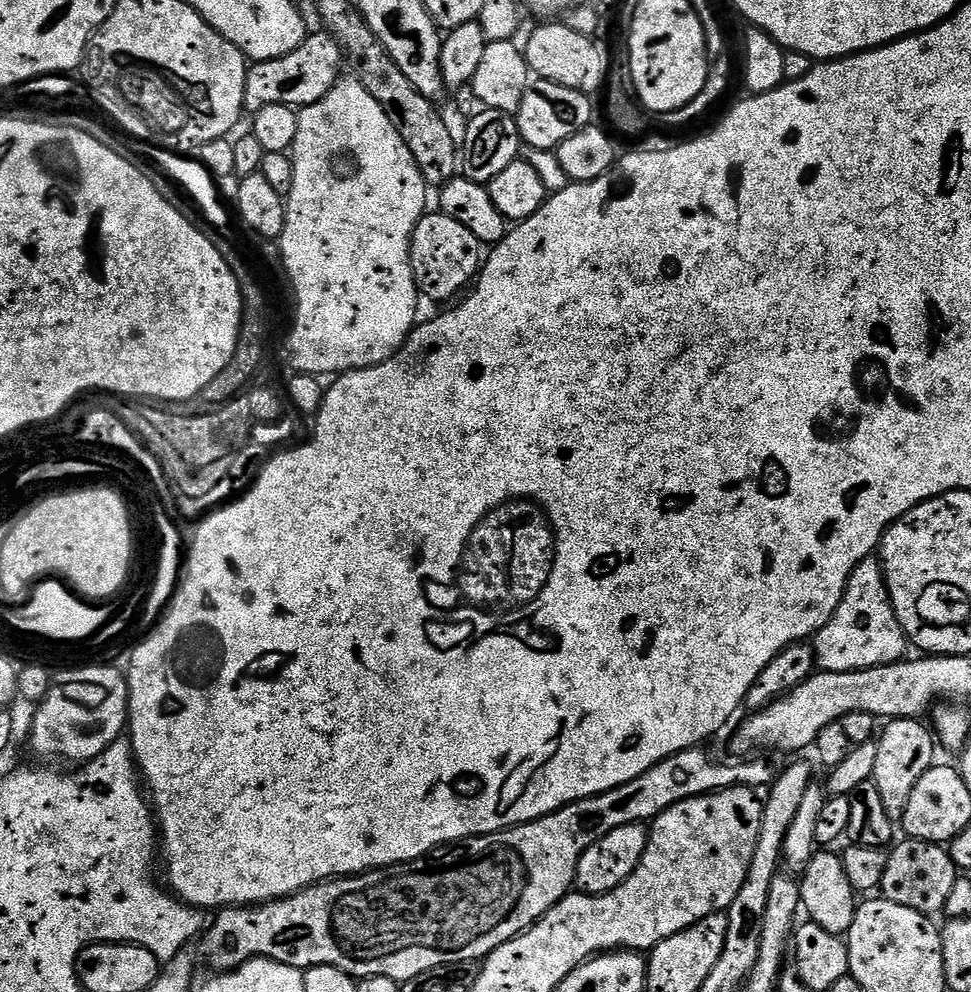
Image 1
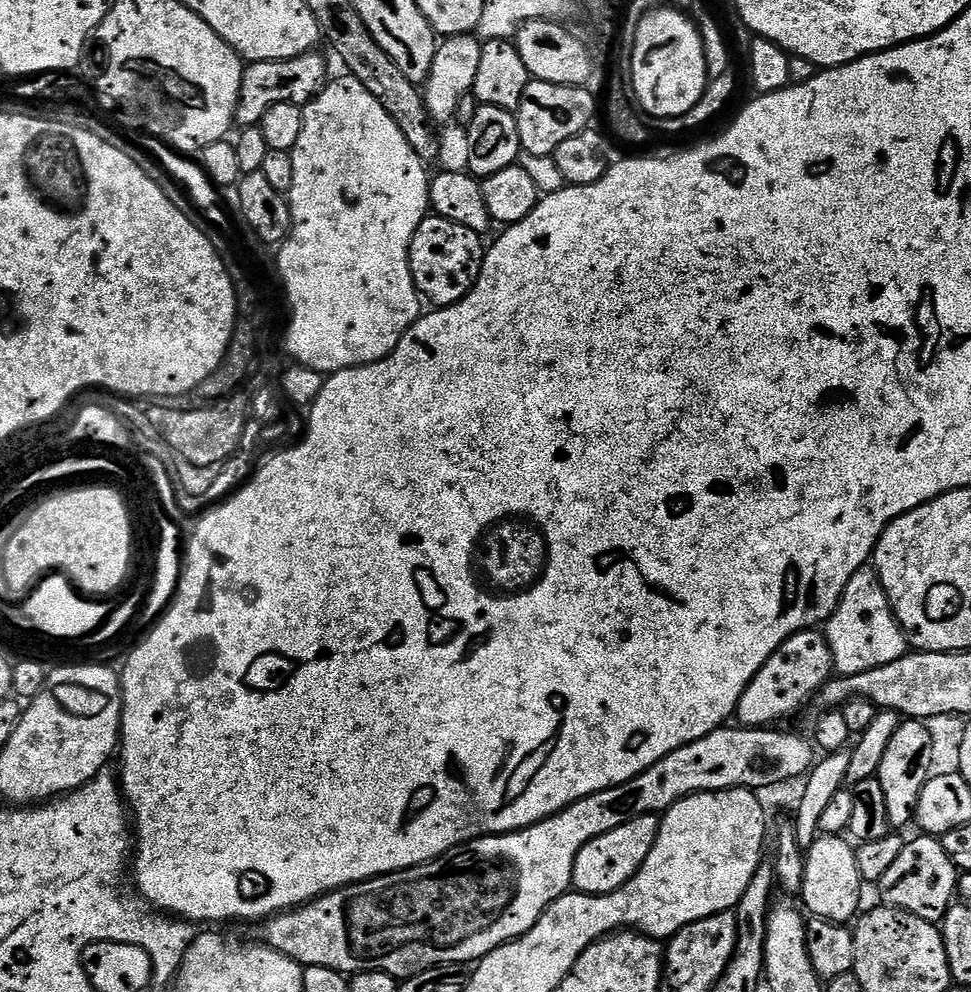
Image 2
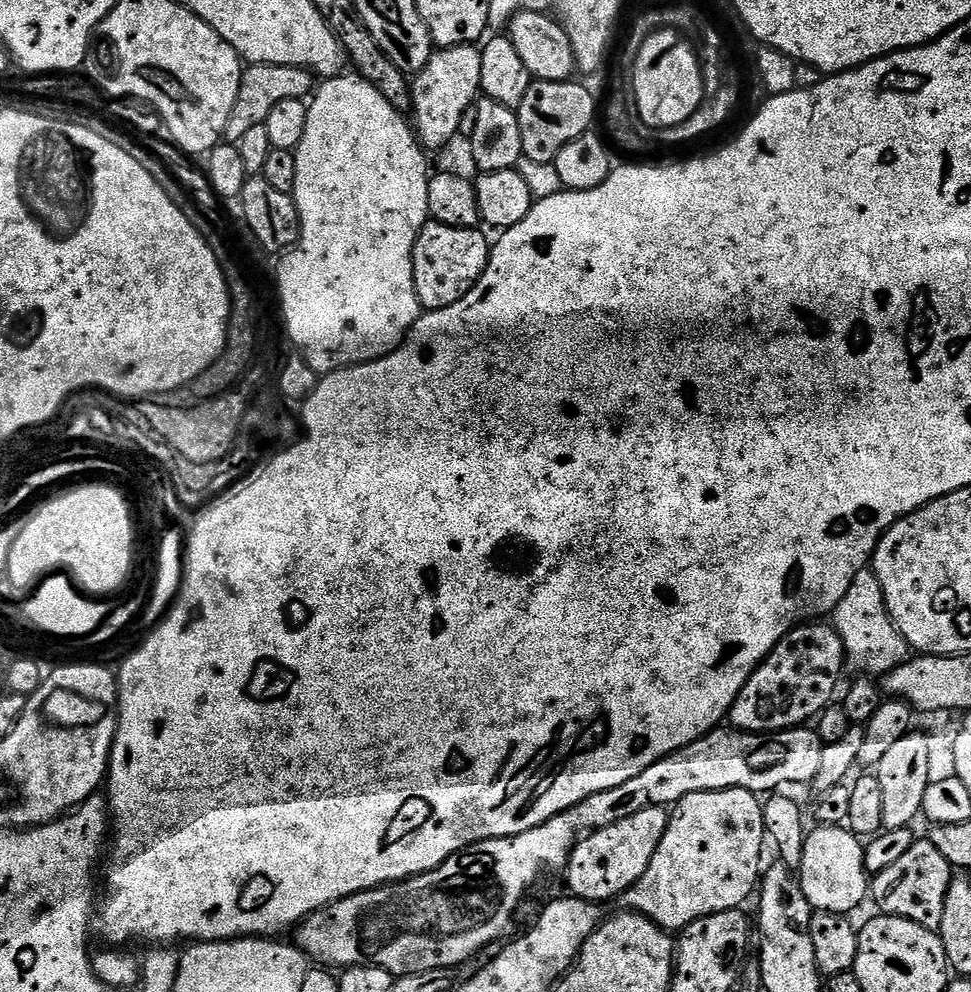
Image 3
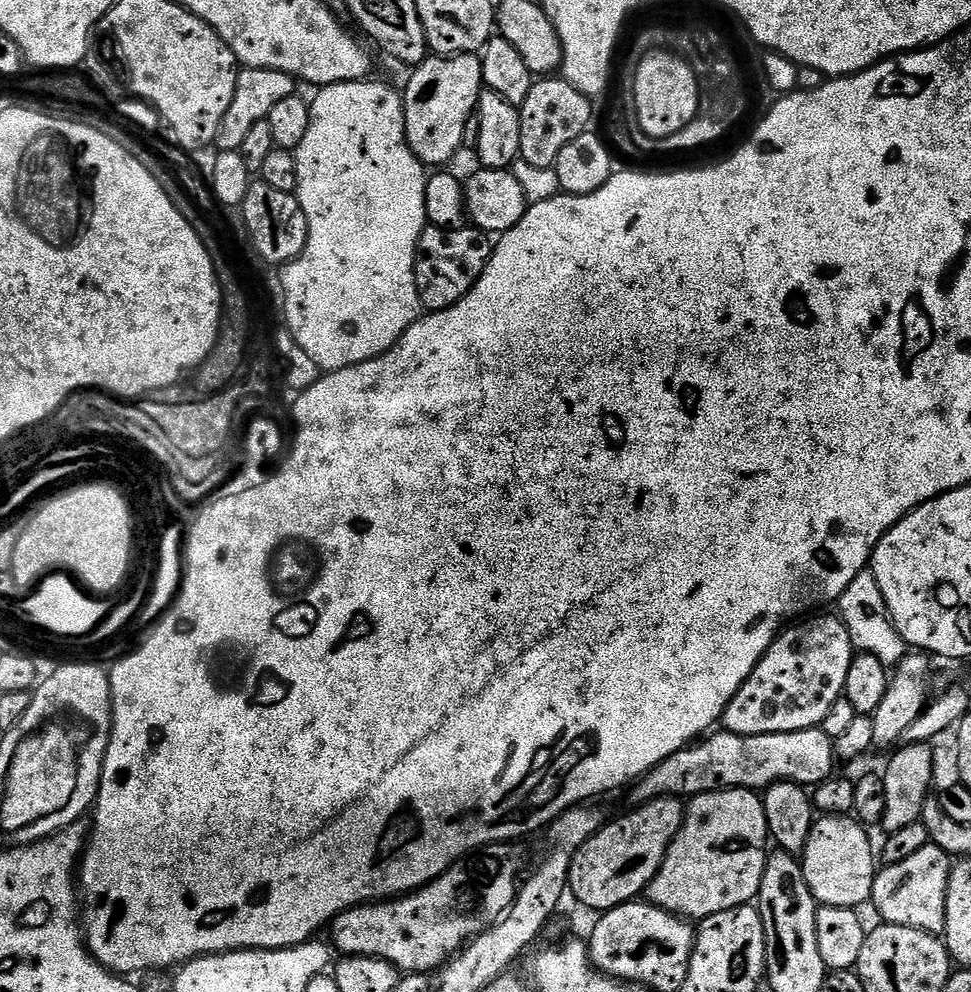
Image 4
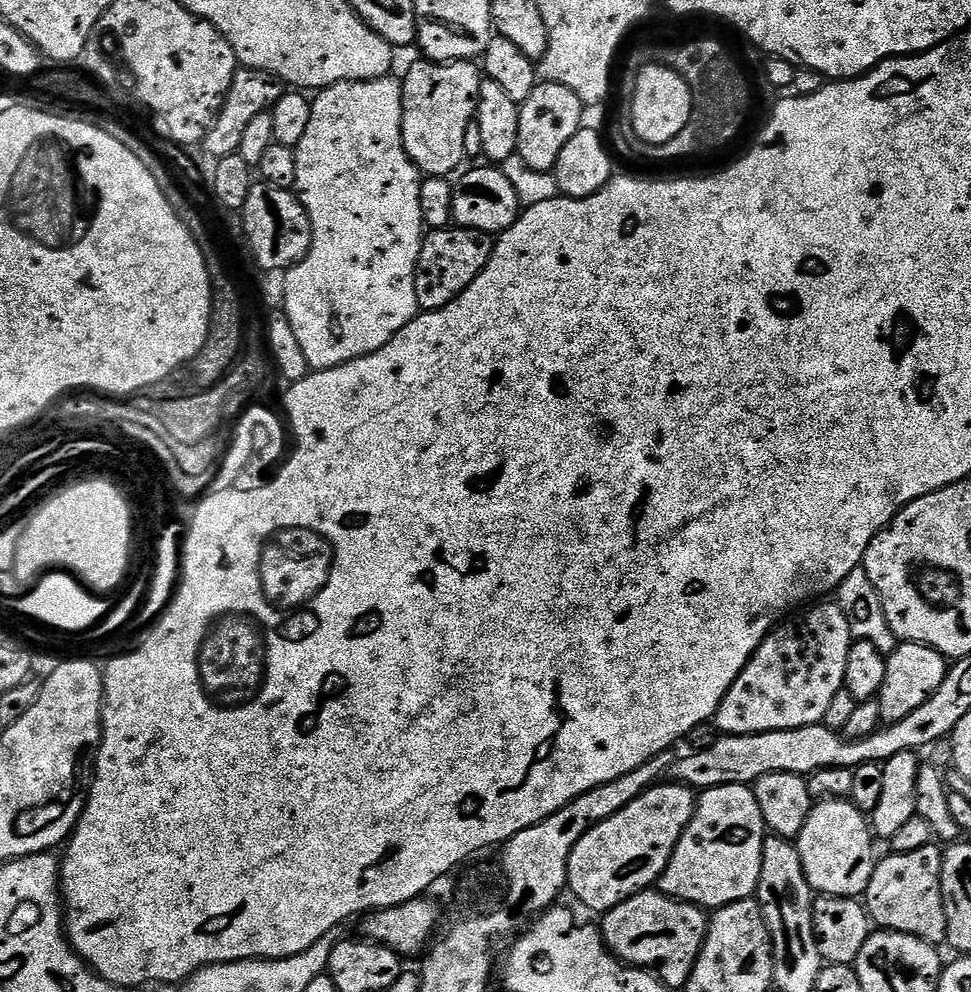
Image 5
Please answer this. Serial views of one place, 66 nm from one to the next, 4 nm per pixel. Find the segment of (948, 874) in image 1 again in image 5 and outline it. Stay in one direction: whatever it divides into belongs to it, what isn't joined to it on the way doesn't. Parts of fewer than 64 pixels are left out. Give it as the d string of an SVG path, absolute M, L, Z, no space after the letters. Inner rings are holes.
M929 846L922 850L892 852L877 863L870 886L862 897L871 923L877 929L910 934L937 946L945 943L948 931L944 899L940 893L941 855L939 847Z

